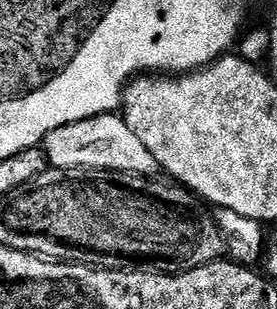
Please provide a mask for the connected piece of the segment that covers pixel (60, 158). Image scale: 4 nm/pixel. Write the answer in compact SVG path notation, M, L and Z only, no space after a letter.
M104 113L67 127L59 127L45 136L43 148L50 166L55 169L104 169L111 173L128 173L152 178L159 166L155 155L143 147L135 131L127 127L124 116Z

